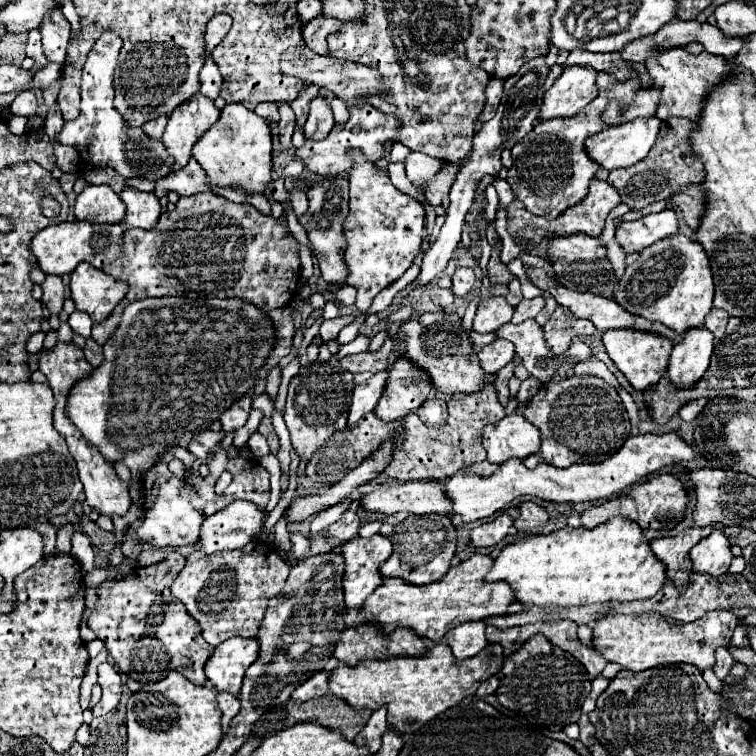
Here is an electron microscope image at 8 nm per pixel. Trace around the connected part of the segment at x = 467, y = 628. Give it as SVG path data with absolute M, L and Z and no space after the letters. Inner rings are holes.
M484 621L480 623L464 623L460 627L454 627L446 633L446 643L452 647L452 653L456 659L466 659L478 655L488 639L484 635Z

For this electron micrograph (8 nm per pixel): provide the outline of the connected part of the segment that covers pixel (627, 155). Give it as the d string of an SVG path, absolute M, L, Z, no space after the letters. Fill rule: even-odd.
M638 117L628 123L620 123L620 125L612 125L608 129L602 129L600 133L588 137L584 145L586 145L588 155L596 163L606 167L608 171L618 169L618 167L630 167L630 165L646 159L648 151L652 149L652 143L656 141L660 125L662 125L662 121L658 117Z

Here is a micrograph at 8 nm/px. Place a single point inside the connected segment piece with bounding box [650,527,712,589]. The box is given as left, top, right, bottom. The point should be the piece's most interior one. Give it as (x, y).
(674, 552)

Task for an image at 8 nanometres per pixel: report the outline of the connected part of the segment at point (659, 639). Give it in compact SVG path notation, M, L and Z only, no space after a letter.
M708 611L702 619L692 621L692 623L680 623L674 619L666 619L660 617L658 613L642 613L642 615L606 615L602 617L596 625L594 625L594 647L608 659L614 663L620 663L622 669L632 669L632 671L642 671L642 669L650 669L656 665L666 665L666 663L692 663L696 665L700 671L704 669L712 669L716 663L714 651L722 645L730 645L730 637L734 633L738 625L738 617L732 615L730 611Z

